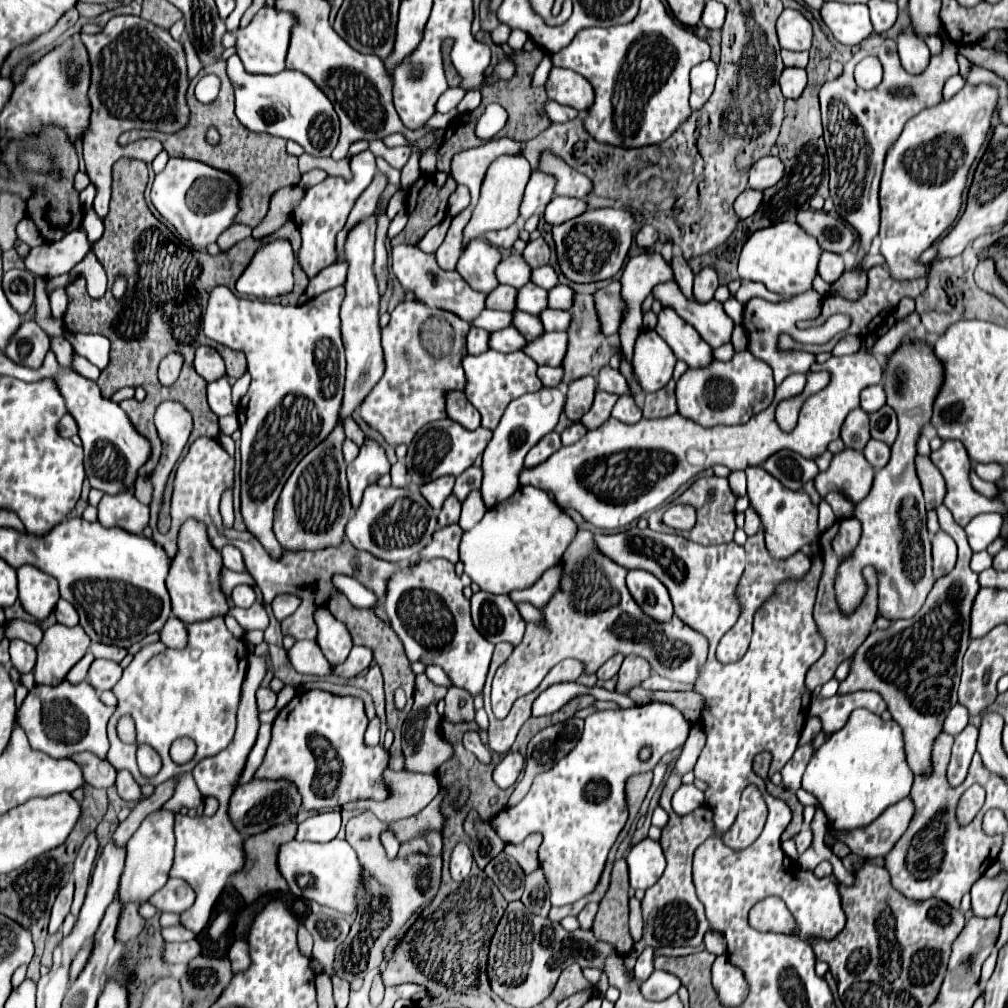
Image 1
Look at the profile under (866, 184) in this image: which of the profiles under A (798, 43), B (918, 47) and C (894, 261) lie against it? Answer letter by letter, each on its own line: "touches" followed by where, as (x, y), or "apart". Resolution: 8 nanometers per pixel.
A: apart
B: touches (903, 66)
C: touches (885, 158)

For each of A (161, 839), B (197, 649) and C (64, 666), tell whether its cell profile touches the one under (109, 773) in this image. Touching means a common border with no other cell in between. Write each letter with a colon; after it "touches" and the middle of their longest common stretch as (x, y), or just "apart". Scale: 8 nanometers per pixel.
A: apart
B: touches (111, 764)
C: apart

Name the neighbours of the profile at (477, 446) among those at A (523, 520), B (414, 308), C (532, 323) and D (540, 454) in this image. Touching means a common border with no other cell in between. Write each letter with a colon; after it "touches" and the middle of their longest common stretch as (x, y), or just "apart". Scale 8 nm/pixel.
A: apart
B: touches (424, 425)
C: apart
D: apart

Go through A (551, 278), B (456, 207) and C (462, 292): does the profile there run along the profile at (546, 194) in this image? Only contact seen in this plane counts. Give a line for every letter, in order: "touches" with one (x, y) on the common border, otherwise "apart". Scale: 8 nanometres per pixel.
A: apart
B: apart
C: apart

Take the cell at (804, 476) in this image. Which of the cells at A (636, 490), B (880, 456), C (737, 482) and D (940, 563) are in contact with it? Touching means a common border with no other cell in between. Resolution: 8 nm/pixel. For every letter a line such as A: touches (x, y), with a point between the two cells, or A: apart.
A: touches (788, 450)
B: apart
C: apart
D: apart

